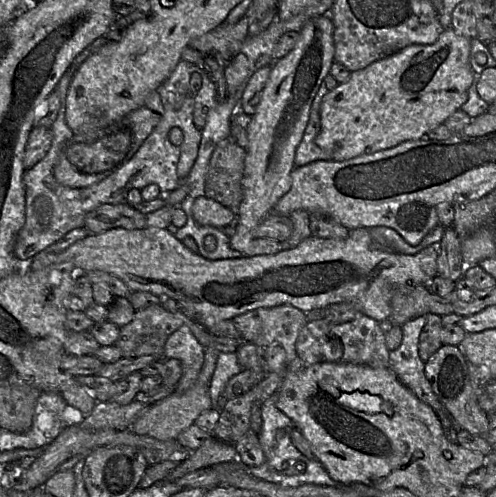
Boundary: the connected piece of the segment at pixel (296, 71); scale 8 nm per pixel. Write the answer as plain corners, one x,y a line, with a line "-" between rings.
330,13
329,15
321,15
321,16
312,17
305,22
302,29
299,32
300,36
298,38
298,41
295,47
285,57
279,60
275,60
275,62
272,64
272,70
267,80
266,86
262,92
260,103
257,106
255,113
249,118
249,121
247,122
246,133
247,133
247,138
248,138
248,147
246,149
246,157
245,157
245,162
244,162
244,172
243,172
243,180
242,180
243,199
239,206
239,212
237,214
237,218
235,221
235,230
233,234
230,236
230,247
234,250
242,252
244,256
246,255
246,248
249,247
250,243
254,239
253,230
255,229
255,227
260,223
260,221
268,213
273,211
279,199
282,196
284,196
290,190
292,186
291,172
293,168
295,167
294,165
295,165
296,149
302,140
305,128
307,126
313,100
322,82
324,81
324,78
330,73
331,66
334,63
335,47
334,47
334,41
333,41
333,31
334,31
334,25
330,17

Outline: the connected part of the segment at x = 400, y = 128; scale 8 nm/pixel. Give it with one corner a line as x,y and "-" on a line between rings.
452,28
445,29
437,41
430,45
414,44
405,47
399,52
384,59
373,62
369,66
351,72
349,79
336,88
329,91
321,103
321,130
315,138
315,143
331,155
331,160
344,161
363,155
372,154
381,150
389,149
404,141
418,140
425,137
431,130
443,124
454,112
468,100
468,90
474,81
474,72
470,64
471,39
458,35

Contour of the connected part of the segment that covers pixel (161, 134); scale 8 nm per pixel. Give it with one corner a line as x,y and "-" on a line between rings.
69,68
54,89
59,95
60,108
51,127
53,139
47,154
41,161
24,172
25,223
17,234
14,247
15,256
21,263
28,262
36,254
61,239
70,230
84,227
85,216
88,212
104,204
125,203
127,194
131,189
141,190
149,184
157,184
164,194
177,189
182,181
177,174
180,147
173,145
168,138
170,128
165,126
167,122
164,114
134,156
102,181
84,188
70,188
56,181
53,174
54,165
63,144
74,134
65,120
65,101
69,84
75,72

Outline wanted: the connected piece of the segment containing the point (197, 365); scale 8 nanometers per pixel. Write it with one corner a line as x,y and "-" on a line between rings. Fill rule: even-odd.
182,326
167,339
164,357
181,362
182,376
173,393
182,394
195,383
201,372
204,347
188,327

